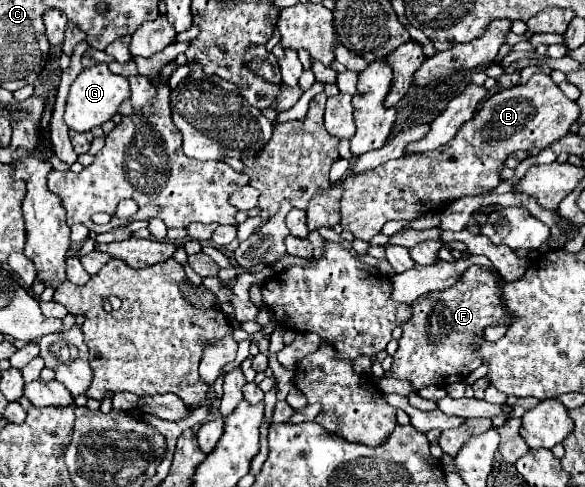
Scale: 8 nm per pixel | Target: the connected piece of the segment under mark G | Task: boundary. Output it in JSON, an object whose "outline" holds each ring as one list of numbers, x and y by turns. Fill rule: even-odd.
{"outline":[[97,63,89,69,83,69,69,89,69,97,65,105,65,123,69,129,75,131,91,131,95,125,103,125,105,121,109,121,117,113,117,107,129,95,131,95,129,81,121,75,111,73,105,63]]}

